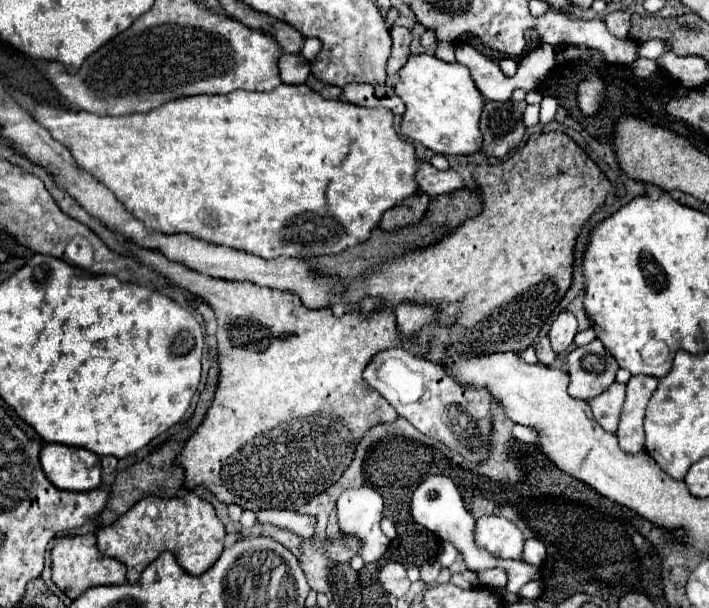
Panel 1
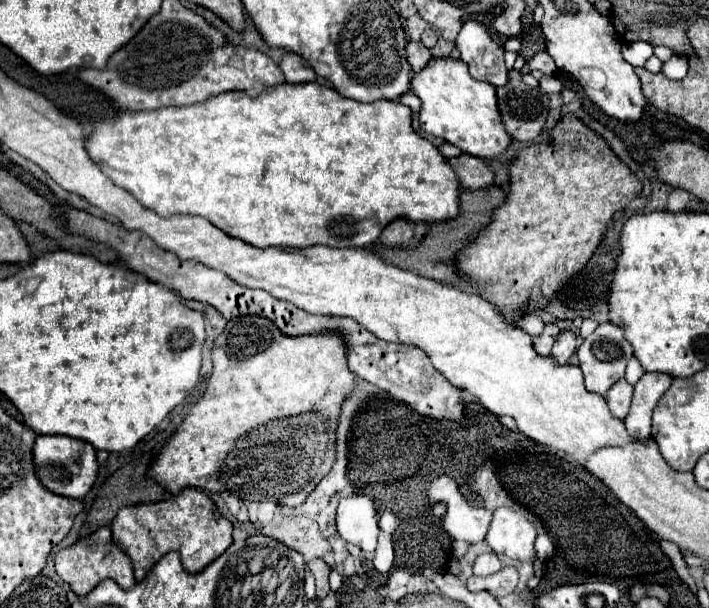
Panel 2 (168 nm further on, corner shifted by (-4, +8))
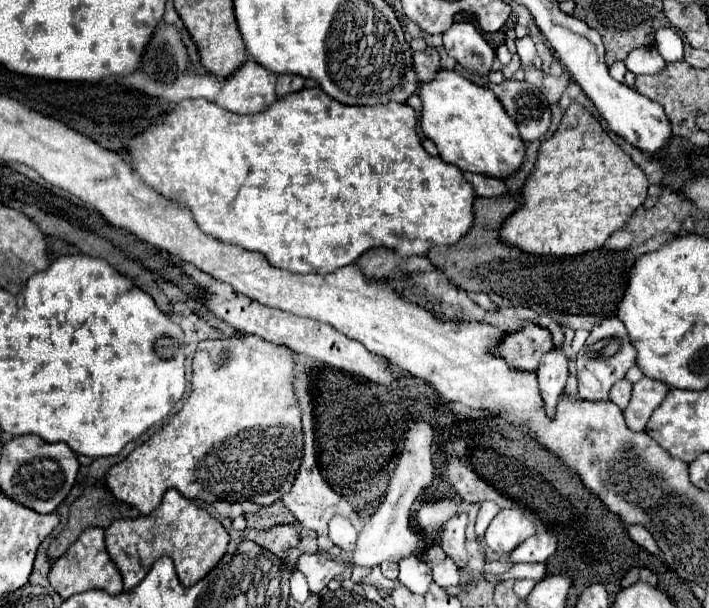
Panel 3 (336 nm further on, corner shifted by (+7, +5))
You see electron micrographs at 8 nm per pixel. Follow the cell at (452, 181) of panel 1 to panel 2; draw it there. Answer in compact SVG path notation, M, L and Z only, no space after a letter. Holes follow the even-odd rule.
M461 154L459 158L451 158L447 162L449 162L451 170L457 174L461 188L477 190L477 188L485 188L493 182L493 170L489 166L485 166L485 162L477 156ZM489 170L491 170L491 174L489 174Z

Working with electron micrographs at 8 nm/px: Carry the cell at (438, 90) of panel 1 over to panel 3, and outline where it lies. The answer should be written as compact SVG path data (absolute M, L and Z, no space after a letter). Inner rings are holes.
M440 71L434 81L420 85L418 95L422 99L422 133L436 143L446 163L496 179L506 179L520 169L526 157L526 143L518 135L516 123L488 87L474 85L456 71Z

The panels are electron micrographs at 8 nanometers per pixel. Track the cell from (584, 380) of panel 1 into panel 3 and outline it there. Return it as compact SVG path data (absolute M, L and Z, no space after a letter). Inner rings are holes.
M618 317L604 319L590 331L588 341L578 353L578 391L586 401L608 401L608 393L612 385L624 379L626 371L636 363L636 347L630 343L628 331Z

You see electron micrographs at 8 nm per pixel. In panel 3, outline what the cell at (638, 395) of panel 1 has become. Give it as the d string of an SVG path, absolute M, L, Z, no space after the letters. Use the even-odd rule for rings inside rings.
M642 377L638 383L634 383L632 399L624 411L628 427L634 431L644 431L650 415L654 413L654 409L660 407L668 391L670 391L668 385L650 377Z

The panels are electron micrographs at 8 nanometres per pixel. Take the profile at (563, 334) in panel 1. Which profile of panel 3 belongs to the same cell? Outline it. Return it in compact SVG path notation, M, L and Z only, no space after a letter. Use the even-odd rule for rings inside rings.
M552 349L544 353L536 375L538 375L538 387L540 387L546 415L554 417L558 399L566 393L566 381L568 381L566 355L560 349Z

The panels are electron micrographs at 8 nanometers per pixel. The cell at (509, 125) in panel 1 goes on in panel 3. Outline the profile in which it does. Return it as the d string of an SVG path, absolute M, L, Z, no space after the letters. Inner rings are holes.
M514 79L488 87L500 99L506 113L516 121L520 137L526 143L540 139L548 131L550 105L538 87Z

